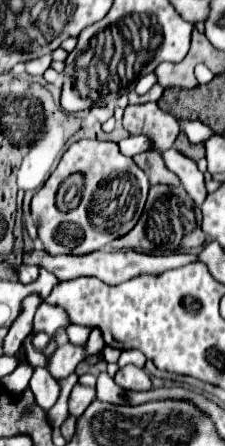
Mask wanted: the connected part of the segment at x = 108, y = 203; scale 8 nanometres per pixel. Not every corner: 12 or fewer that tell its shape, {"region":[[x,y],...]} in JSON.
{"region":[[82,139],[32,197],[50,255],[86,255],[132,231],[144,171]]}

